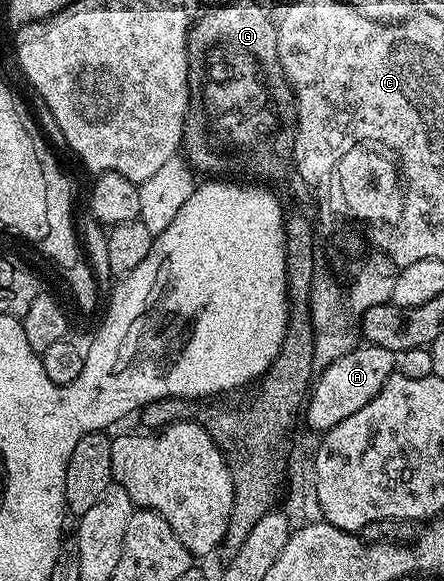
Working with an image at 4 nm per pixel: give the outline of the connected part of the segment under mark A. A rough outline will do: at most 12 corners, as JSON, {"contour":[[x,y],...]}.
{"contour":[[368,342],[320,369],[303,408],[328,430],[395,375],[397,353]]}

